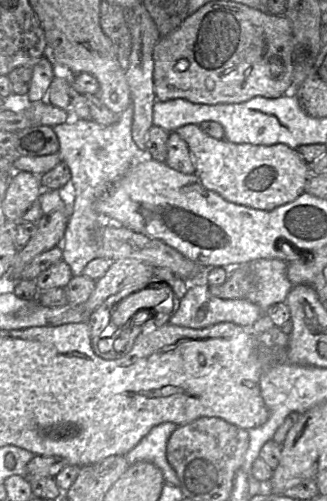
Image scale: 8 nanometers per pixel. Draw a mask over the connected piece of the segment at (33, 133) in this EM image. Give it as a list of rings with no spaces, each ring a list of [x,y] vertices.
[[[30,126],[17,131],[16,135],[17,155],[36,157],[59,152],[59,140],[51,126]]]

